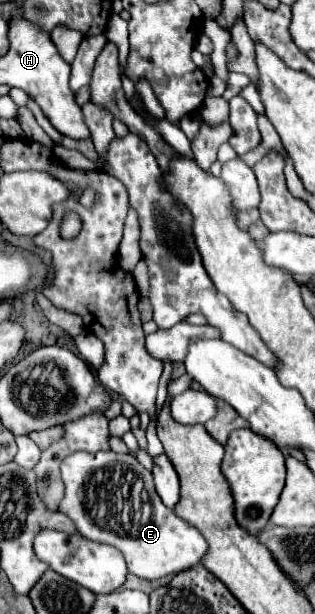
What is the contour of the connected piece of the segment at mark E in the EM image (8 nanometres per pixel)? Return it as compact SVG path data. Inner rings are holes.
M79 451L63 459L61 475L65 483L65 497L61 499L59 511L69 515L77 525L79 533L85 535L87 539L119 549L125 557L129 573L141 579L161 579L199 565L203 555L207 553L207 543L201 537L201 533L191 523L177 517L169 507L163 505L161 497L155 491L151 471L147 471L131 453L119 455L113 451L107 453Z

